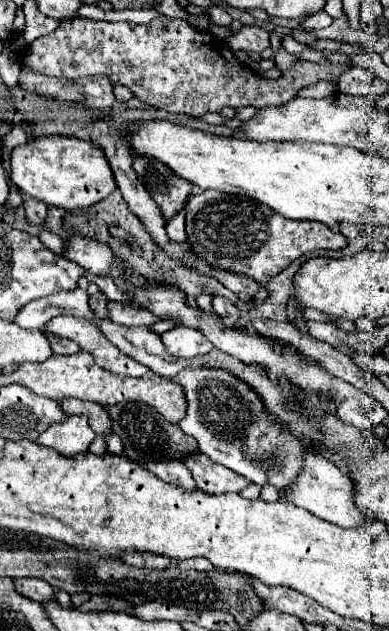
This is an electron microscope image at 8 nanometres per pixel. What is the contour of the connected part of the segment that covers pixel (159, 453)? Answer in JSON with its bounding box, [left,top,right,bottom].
[104,402,200,462]

